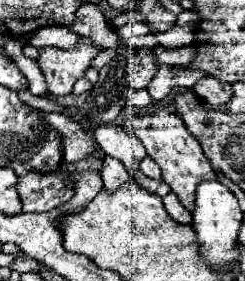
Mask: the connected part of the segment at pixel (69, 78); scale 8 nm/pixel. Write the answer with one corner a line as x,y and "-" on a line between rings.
82,36
80,42
68,50
60,50
54,46
40,48
42,56
38,64
46,76
50,94
54,96
70,94
74,82
86,74
90,62
98,56
98,52
100,48
90,38
82,38

